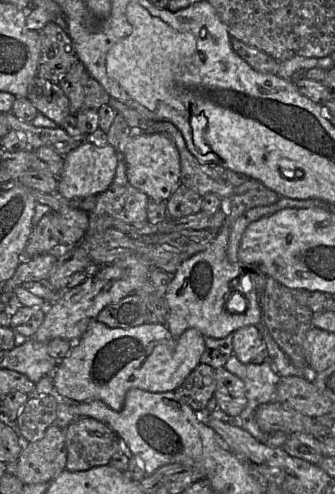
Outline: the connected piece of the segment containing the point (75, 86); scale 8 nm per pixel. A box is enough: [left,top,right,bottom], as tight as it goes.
[58,61,110,114]

